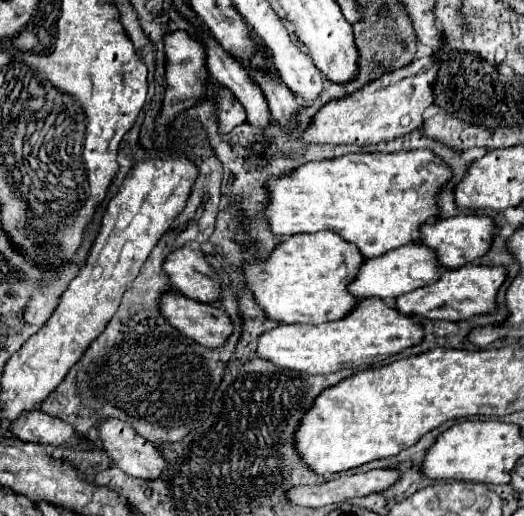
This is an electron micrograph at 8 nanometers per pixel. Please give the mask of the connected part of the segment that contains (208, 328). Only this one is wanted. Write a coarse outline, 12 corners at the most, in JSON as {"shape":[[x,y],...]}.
{"shape":[[162,296],[160,312],[176,330],[206,348],[234,332],[222,308]]}

